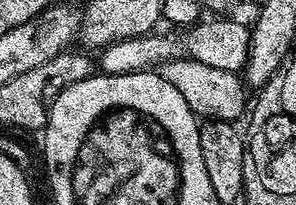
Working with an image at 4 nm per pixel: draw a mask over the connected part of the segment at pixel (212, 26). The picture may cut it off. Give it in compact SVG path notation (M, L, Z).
M202 19L189 30L190 33L181 41L178 37L165 37L161 31L155 31L144 37L133 37L132 39L124 39L120 43L112 43L107 45L105 49L101 50L100 57L102 57L102 65L100 61L100 69L103 74L111 73L112 75L124 75L125 73L137 73L139 71L150 71L155 67L161 67L167 61L177 58L178 53L182 49L182 45L187 49L189 60L199 61L208 67L216 67L223 69L229 73L241 74L246 68L246 60L250 54L250 29L247 26L242 26L238 21L222 21L226 19L210 19L214 21L207 21Z

